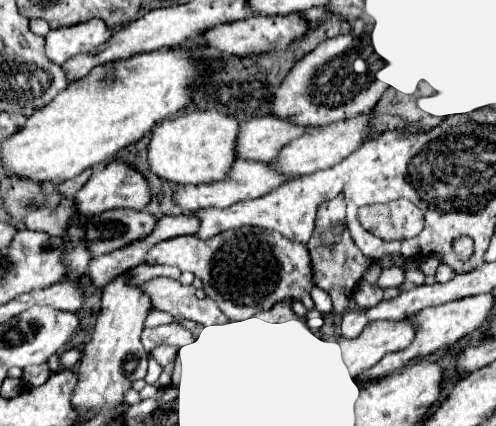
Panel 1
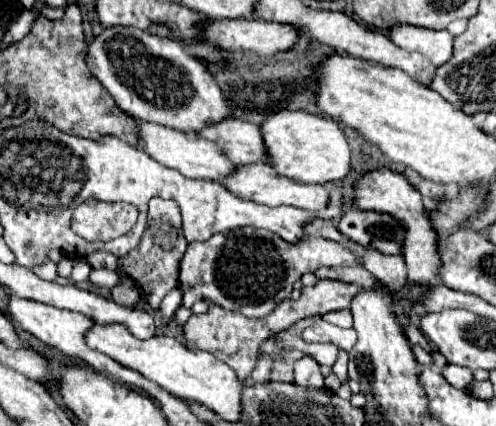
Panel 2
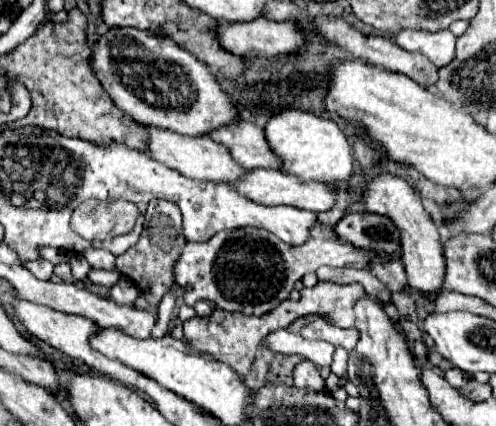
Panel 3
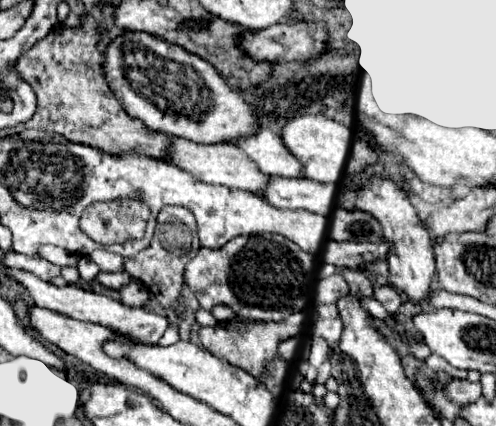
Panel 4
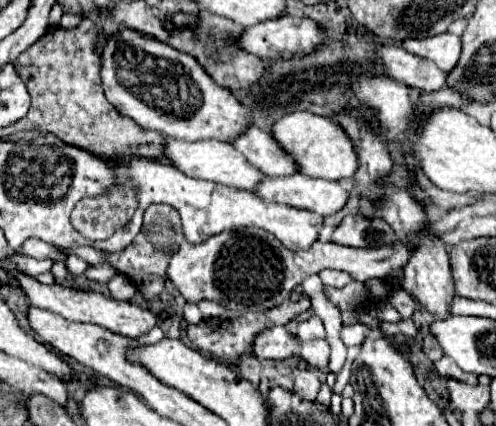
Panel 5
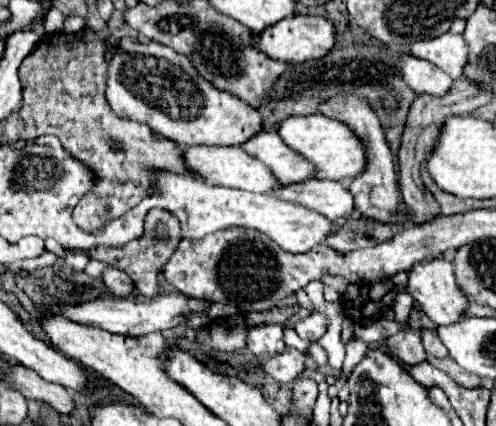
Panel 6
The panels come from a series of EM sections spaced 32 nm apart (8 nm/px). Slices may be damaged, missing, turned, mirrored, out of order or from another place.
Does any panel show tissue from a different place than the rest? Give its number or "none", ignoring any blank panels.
none

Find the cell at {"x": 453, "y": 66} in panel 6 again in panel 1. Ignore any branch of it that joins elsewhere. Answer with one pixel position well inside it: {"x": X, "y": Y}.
{"x": 84, "y": 38}

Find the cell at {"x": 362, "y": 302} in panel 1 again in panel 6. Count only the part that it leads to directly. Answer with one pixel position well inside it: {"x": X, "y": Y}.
{"x": 118, "y": 283}

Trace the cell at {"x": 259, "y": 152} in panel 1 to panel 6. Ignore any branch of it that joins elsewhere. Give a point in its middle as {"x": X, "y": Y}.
{"x": 266, "y": 146}

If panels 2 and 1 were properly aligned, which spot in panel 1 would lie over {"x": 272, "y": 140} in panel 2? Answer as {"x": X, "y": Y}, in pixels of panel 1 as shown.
{"x": 223, "y": 140}

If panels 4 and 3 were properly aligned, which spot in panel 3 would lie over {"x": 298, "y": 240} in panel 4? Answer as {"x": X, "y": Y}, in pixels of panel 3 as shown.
{"x": 281, "y": 234}

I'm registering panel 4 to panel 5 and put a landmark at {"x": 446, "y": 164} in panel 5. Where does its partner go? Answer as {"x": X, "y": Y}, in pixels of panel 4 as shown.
{"x": 436, "y": 161}

